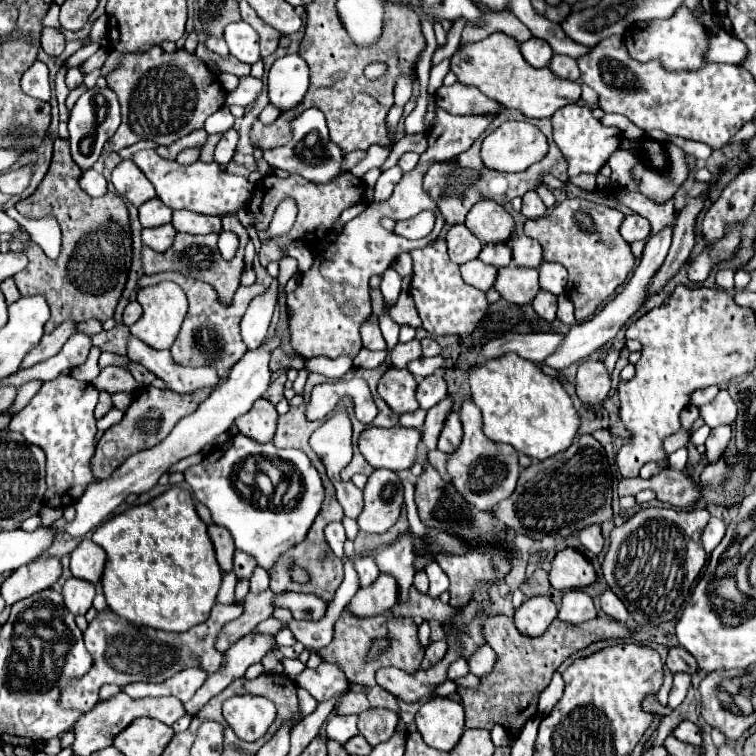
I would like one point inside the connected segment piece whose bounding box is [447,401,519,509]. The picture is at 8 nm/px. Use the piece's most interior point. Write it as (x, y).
(484, 472)

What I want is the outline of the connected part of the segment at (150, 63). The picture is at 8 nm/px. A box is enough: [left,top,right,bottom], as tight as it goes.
[105,47,223,151]

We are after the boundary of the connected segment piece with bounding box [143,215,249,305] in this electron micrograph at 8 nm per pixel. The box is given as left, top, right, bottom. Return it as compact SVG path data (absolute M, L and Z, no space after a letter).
M225 215L223 217L223 231L233 231L237 237L239 237L239 249L235 253L233 259L225 261L217 249L217 239L219 239L219 233L207 233L207 235L189 235L189 233L177 233L175 237L175 243L171 249L167 249L165 253L157 253L149 247L143 247L143 271L147 275L155 275L155 273L163 273L163 271L179 271L187 277L193 277L193 279L199 279L199 281L205 281L209 283L211 287L215 287L217 295L219 295L219 301L223 305L231 305L231 299L241 283L241 273L243 273L243 249L245 249L245 243L249 241L249 235L247 231L241 227L241 223L237 221L235 215Z

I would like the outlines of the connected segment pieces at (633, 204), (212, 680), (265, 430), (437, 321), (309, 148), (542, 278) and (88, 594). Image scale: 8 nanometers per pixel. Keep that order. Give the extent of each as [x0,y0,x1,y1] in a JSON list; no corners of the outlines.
[[595,187,673,233],[185,633,273,715],[235,399,277,443],[409,239,489,337],[263,109,345,183],[539,261,567,295],[63,577,95,615]]

